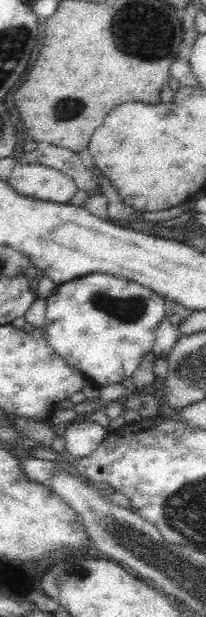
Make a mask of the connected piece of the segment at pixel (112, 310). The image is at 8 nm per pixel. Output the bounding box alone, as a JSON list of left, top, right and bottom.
[44,273,169,387]

